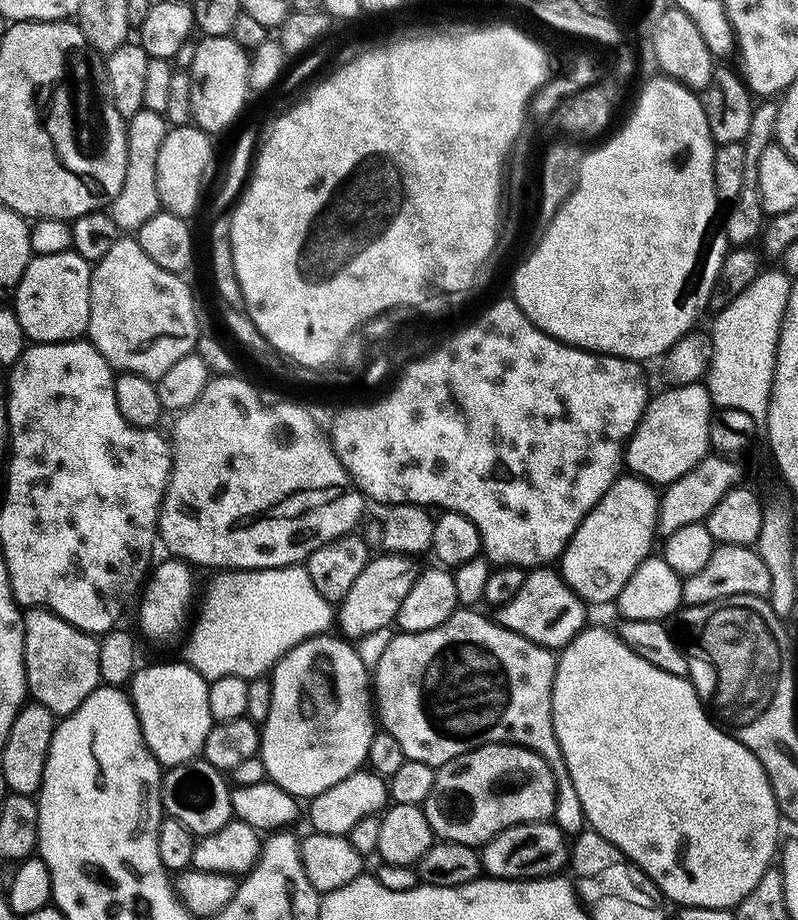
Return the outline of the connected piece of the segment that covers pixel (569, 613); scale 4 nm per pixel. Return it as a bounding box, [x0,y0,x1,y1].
[494,567,589,650]

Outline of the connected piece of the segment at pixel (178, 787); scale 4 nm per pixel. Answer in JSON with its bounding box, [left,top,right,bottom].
[160,758,236,838]

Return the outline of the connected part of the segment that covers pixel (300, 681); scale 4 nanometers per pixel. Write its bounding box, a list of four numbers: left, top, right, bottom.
[262,634,377,798]

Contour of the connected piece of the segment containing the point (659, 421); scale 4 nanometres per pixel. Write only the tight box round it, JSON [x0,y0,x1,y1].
[626,383,714,486]

